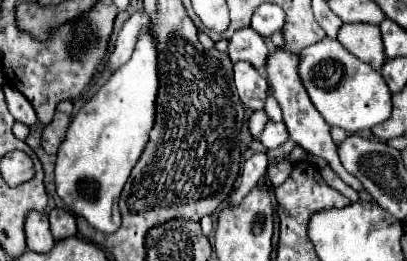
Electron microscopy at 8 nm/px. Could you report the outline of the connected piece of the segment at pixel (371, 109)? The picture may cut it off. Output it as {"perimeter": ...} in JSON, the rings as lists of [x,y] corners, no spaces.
{"perimeter":[[[325,37],[323,41],[305,47],[299,53],[299,77],[311,103],[333,127],[357,133],[383,123],[391,115],[391,91],[381,73],[371,65],[357,61],[357,57],[351,55],[337,39]]]}

